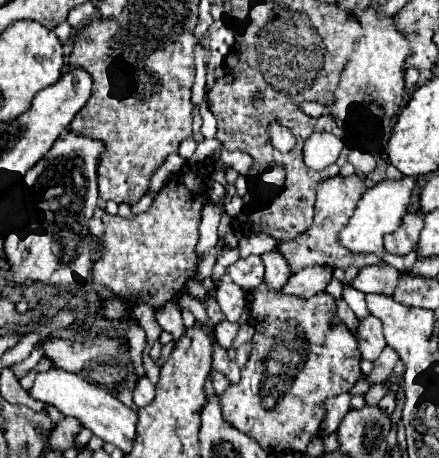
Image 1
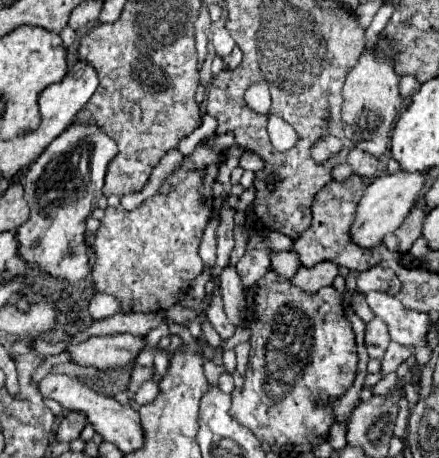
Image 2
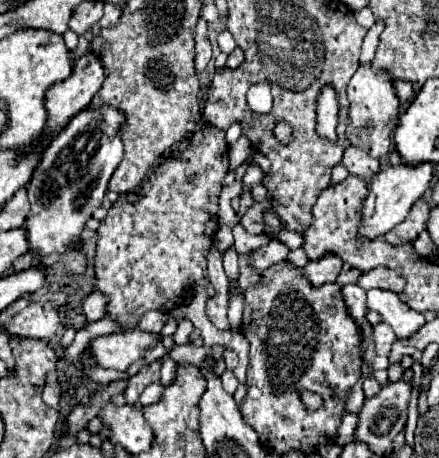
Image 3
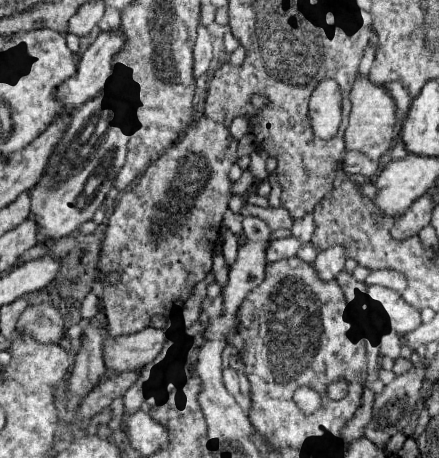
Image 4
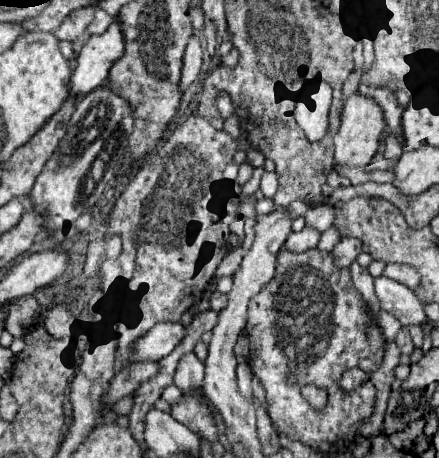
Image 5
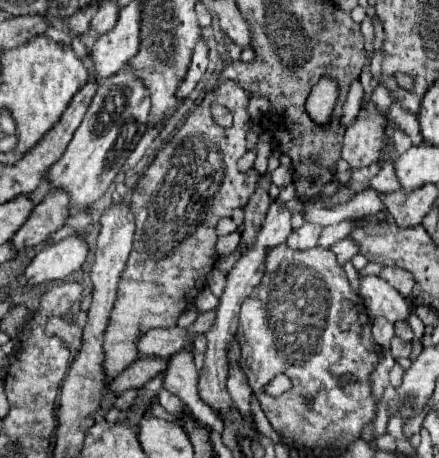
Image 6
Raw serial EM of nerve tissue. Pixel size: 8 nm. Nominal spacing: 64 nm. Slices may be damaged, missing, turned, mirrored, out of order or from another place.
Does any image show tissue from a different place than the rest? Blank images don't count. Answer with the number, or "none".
none

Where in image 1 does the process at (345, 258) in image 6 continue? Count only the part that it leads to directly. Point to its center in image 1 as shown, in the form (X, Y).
(309, 281)

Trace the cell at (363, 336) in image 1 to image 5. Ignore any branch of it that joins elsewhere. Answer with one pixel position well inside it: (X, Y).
(404, 342)

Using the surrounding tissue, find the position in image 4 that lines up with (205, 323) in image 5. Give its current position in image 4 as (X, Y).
(196, 327)

